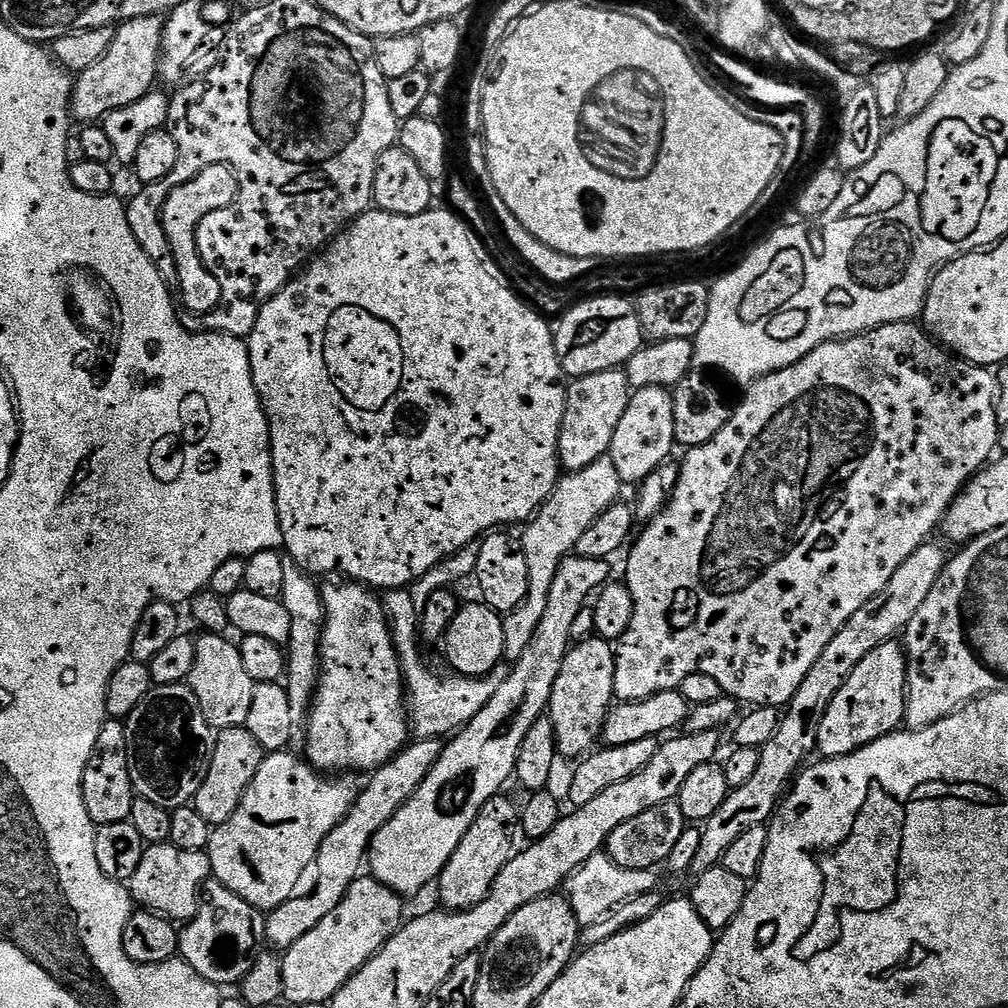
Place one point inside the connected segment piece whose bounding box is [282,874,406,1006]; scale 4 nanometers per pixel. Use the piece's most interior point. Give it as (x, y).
(313, 970)

